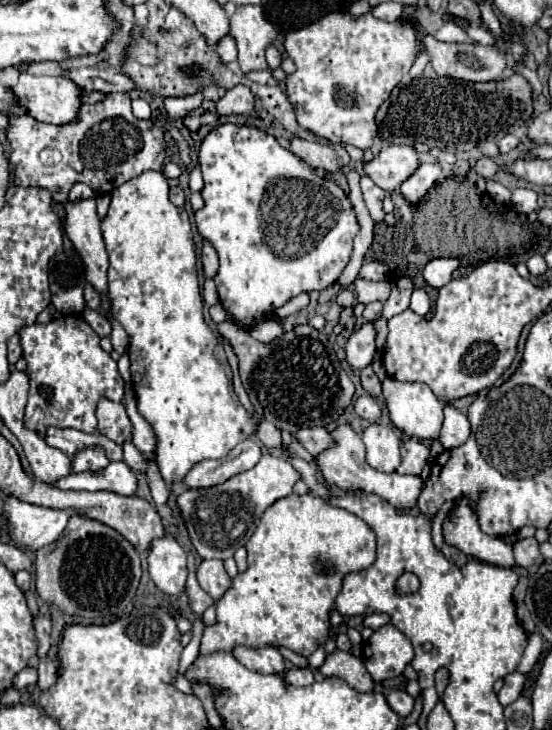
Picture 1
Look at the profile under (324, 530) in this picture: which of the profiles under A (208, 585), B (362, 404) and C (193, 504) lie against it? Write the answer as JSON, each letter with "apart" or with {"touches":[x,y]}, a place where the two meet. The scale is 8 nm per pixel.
{"A":{"touches":[226,589]},"B":"apart","C":{"touches":[263,512]}}

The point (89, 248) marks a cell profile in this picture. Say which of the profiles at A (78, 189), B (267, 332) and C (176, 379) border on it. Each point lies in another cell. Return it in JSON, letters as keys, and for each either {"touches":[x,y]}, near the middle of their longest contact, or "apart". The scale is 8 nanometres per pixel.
{"A":{"touches":[81,199]},"B":"apart","C":{"touches":[107,267]}}

